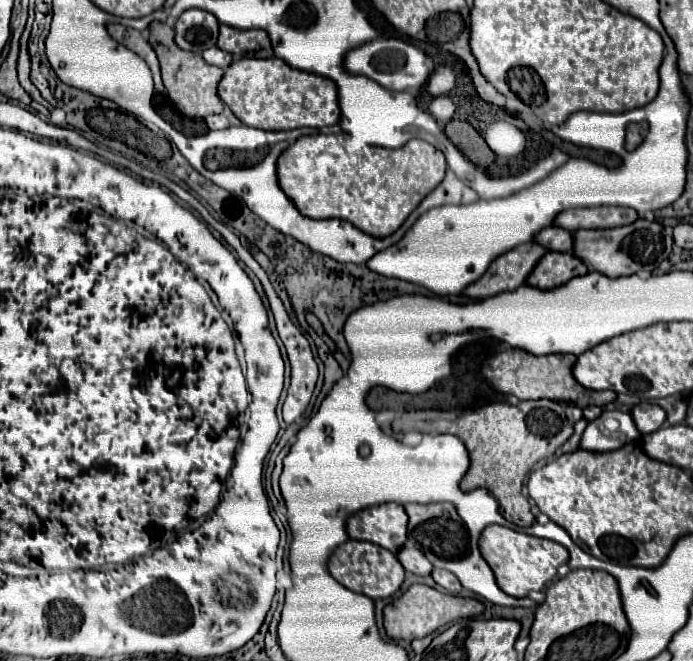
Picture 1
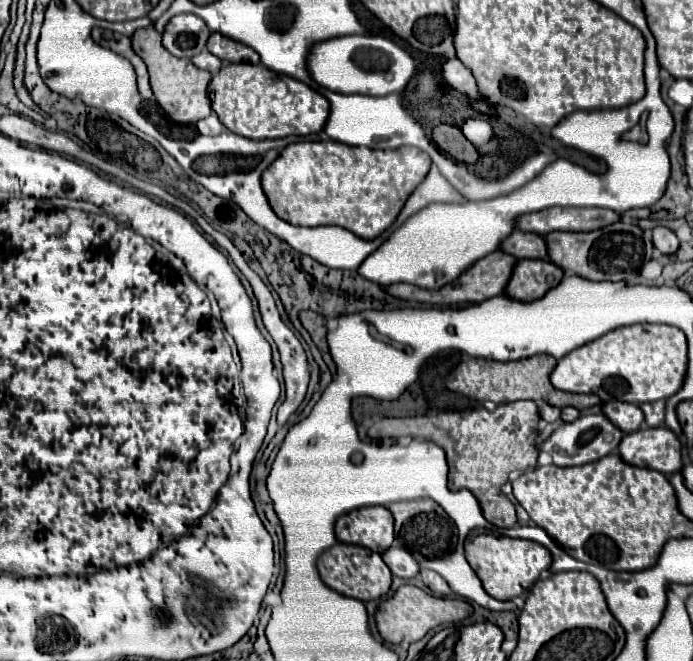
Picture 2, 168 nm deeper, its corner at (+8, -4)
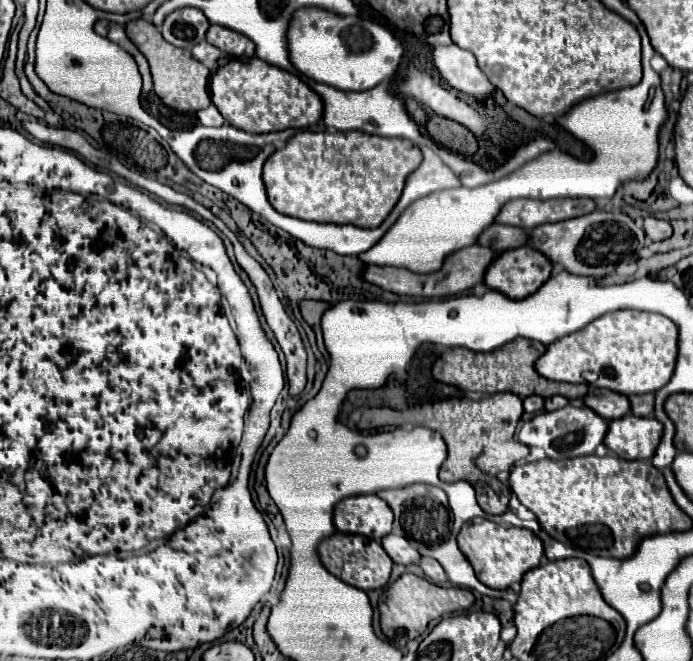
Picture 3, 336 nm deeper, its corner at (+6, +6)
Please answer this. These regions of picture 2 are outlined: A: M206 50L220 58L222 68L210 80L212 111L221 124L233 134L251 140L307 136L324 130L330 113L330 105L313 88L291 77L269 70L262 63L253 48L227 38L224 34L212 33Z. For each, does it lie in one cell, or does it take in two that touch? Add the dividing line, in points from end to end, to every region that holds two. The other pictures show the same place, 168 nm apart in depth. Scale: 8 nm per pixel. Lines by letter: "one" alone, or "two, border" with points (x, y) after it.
A: two, border (223, 62), (241, 62), (259, 63)

